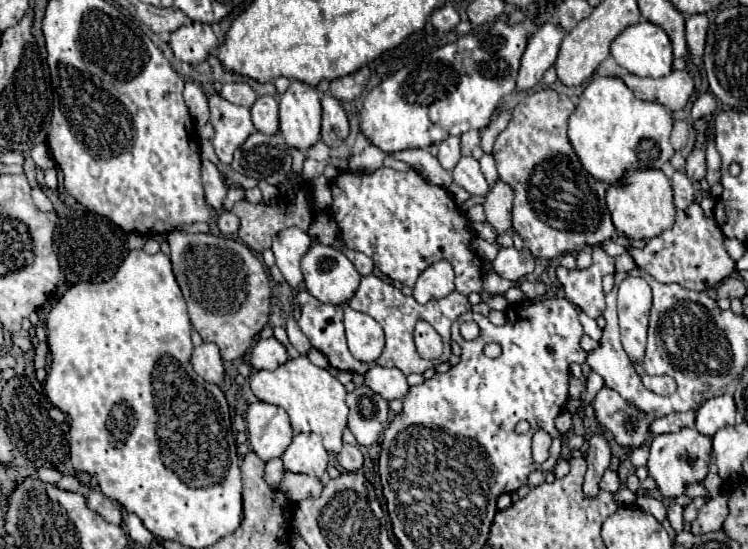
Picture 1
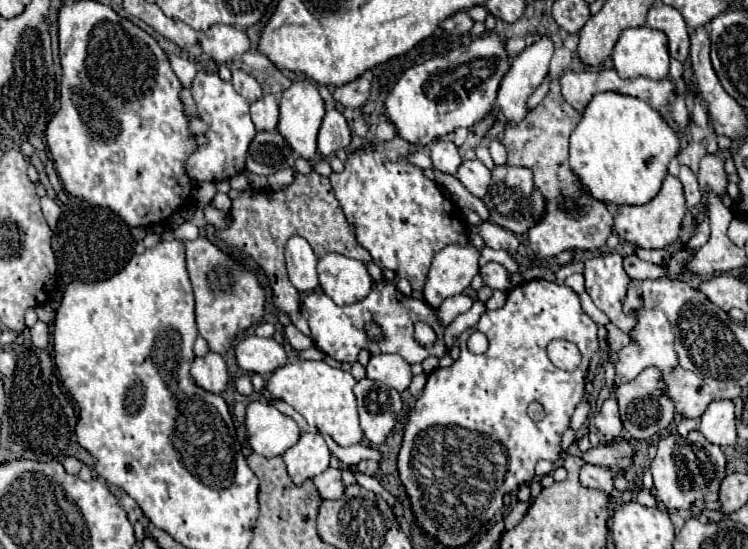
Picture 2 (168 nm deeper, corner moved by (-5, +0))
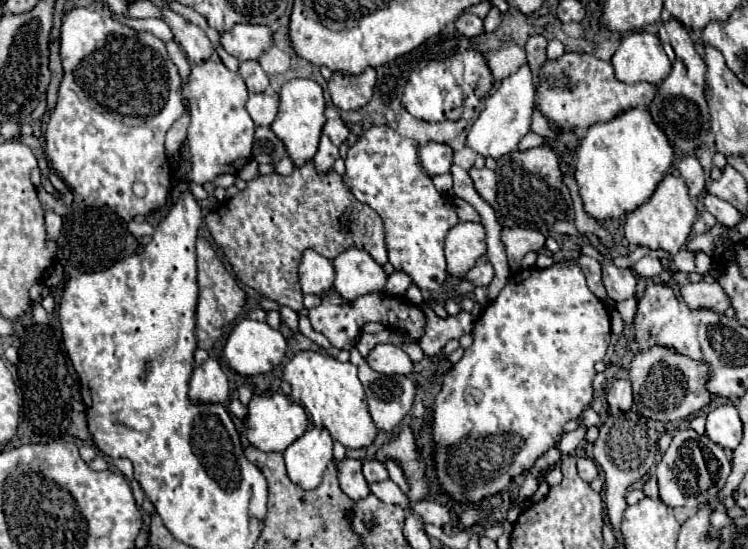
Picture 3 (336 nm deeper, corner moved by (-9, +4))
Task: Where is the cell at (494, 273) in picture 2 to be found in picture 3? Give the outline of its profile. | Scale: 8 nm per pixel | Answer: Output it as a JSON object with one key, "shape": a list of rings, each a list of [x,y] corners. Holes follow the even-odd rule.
{"shape":[[[485,255],[479,257],[477,263],[473,265],[473,269],[469,269],[463,279],[471,281],[475,287],[487,287],[491,283],[491,279],[493,279],[493,267],[491,267],[489,259]]]}

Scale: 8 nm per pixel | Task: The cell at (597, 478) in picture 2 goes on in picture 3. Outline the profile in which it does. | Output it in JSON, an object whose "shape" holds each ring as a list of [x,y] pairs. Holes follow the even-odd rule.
{"shape":[[[579,457],[577,459],[577,471],[579,471],[579,477],[583,479],[583,481],[593,481],[597,475],[599,475],[599,469],[597,469],[597,465],[595,465],[595,461],[593,459],[589,459],[589,457]]]}

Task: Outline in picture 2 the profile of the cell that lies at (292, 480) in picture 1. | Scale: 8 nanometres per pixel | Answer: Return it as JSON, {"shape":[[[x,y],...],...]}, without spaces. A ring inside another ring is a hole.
{"shape":[[[327,469],[323,471],[323,475],[317,475],[313,479],[319,495],[323,499],[339,499],[339,495],[343,495],[343,481],[341,481],[341,469]]]}

